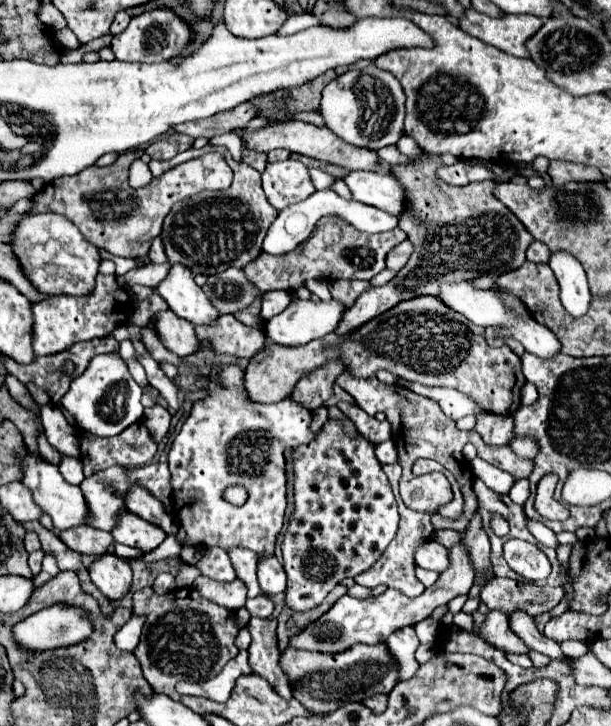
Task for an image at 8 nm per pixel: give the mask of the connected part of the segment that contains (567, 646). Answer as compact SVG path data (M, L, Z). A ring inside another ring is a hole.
M564 641L564 643L560 643L560 647L562 647L562 653L566 657L578 657L578 655L584 655L588 651L588 647L580 641Z

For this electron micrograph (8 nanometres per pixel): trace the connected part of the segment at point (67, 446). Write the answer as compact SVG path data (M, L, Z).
M54 405L40 407L40 419L46 431L48 443L60 453L68 457L80 457L80 437L66 419L62 419L62 413Z

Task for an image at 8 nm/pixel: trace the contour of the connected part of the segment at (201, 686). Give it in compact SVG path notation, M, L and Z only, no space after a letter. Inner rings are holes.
M240 651L226 667L212 679L200 681L200 683L190 683L186 693L194 693L198 697L208 697L214 701L226 701L230 697L230 691L240 675L250 675L252 669L248 665L248 653Z

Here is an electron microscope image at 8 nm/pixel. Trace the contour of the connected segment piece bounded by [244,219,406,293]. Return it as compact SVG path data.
M322 219L310 239L306 239L294 251L278 257L260 255L244 267L244 273L248 281L264 293L270 289L298 289L310 277L324 279L330 283L336 279L372 279L386 267L388 251L404 239L406 233L400 227L396 227L394 231L368 235L354 229L344 219Z

